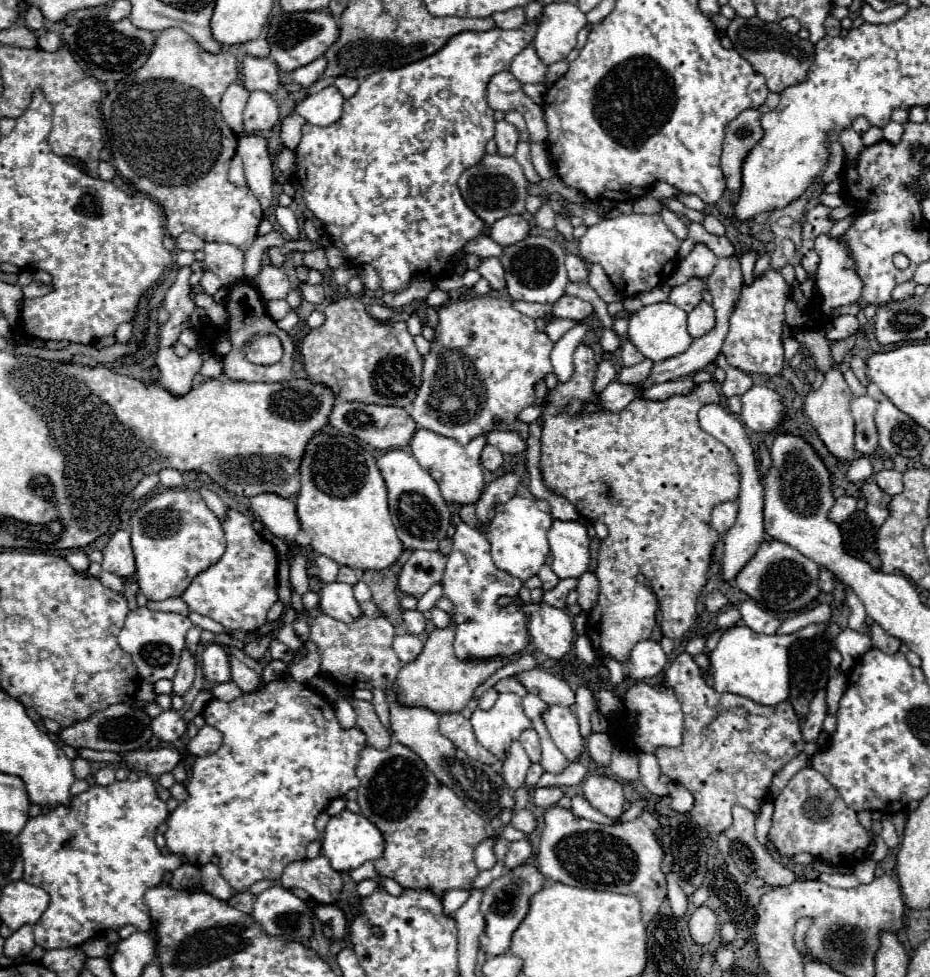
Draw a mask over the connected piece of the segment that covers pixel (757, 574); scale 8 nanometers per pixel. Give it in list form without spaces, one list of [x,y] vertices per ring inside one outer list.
[[[763,540],[757,554],[737,574],[735,582],[739,590],[749,594],[769,612],[797,612],[819,596],[819,566],[813,560],[801,556],[801,552],[791,548],[789,544],[783,544],[779,540]]]

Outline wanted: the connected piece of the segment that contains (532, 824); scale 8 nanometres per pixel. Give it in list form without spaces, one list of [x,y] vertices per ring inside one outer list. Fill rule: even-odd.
[[[523,808],[523,810],[515,812],[515,814],[513,814],[513,820],[511,820],[511,824],[513,824],[517,830],[525,832],[525,834],[531,834],[531,832],[535,832],[535,828],[537,828],[535,814],[533,814],[529,808]]]

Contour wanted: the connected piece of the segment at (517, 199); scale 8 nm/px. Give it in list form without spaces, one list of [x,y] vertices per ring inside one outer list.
[[[485,154],[479,164],[463,170],[463,174],[459,176],[459,190],[461,190],[465,204],[487,226],[491,226],[495,220],[499,220],[503,216],[525,212],[527,178],[515,158],[507,158],[507,156],[499,156],[499,154]]]

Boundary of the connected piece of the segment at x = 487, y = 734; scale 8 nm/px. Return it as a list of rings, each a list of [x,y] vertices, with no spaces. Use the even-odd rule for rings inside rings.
[[[511,692],[499,694],[489,710],[477,708],[471,714],[471,726],[477,742],[493,754],[499,754],[501,760],[507,758],[511,742],[517,740],[523,730],[533,728],[521,708],[521,696]]]

